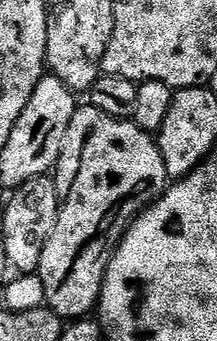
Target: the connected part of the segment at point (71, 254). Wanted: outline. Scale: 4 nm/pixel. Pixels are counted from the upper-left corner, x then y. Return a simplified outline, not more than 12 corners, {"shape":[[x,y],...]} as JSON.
{"shape":[[77,107],[38,275],[64,322],[170,186],[157,137]]}

